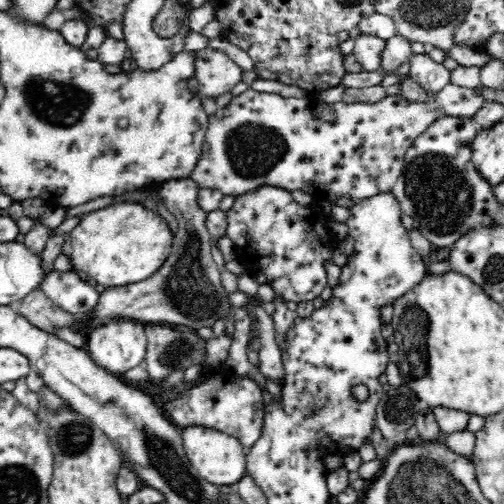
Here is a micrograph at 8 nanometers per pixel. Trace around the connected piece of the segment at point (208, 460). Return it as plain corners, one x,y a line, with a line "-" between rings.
194,425
181,428
181,439
192,466
210,484
216,486
235,486
246,475
247,450
236,437
214,428

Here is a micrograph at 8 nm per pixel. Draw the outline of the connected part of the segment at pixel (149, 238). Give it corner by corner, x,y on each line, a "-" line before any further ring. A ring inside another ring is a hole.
134,202
130,206
128,204
130,203
118,203
85,214
80,223
67,236
73,249
71,262
75,264
77,272
93,284
101,284
110,288
146,280
166,262
166,258
171,254
174,236
163,216
146,210
140,202

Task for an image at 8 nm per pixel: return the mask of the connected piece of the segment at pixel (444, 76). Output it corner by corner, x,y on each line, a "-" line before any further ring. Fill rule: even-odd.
413,53
409,61
409,77
421,84
426,92
440,92
449,83
451,71
443,63
435,62
426,53

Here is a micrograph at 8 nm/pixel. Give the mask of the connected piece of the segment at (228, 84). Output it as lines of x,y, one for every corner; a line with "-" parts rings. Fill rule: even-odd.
208,46
195,51
194,66
199,82
196,92
201,97
214,99
224,92
230,92
241,81
244,72
235,56

